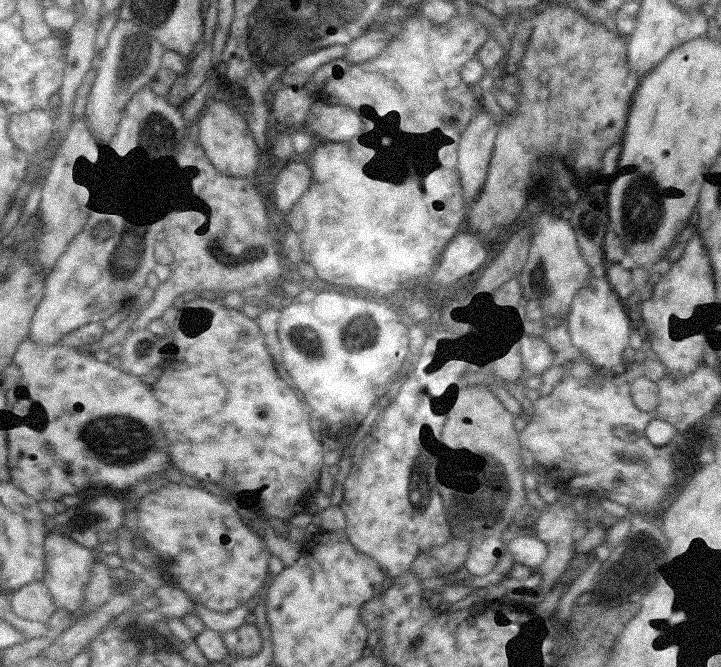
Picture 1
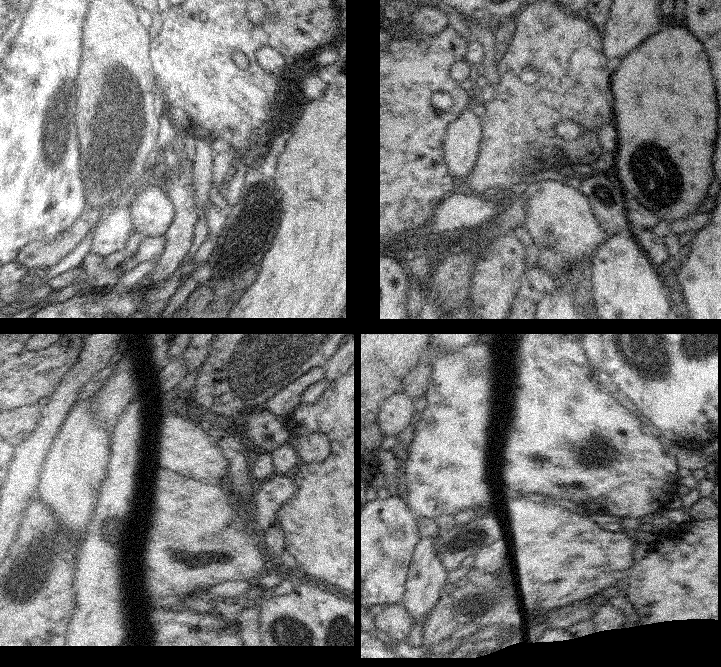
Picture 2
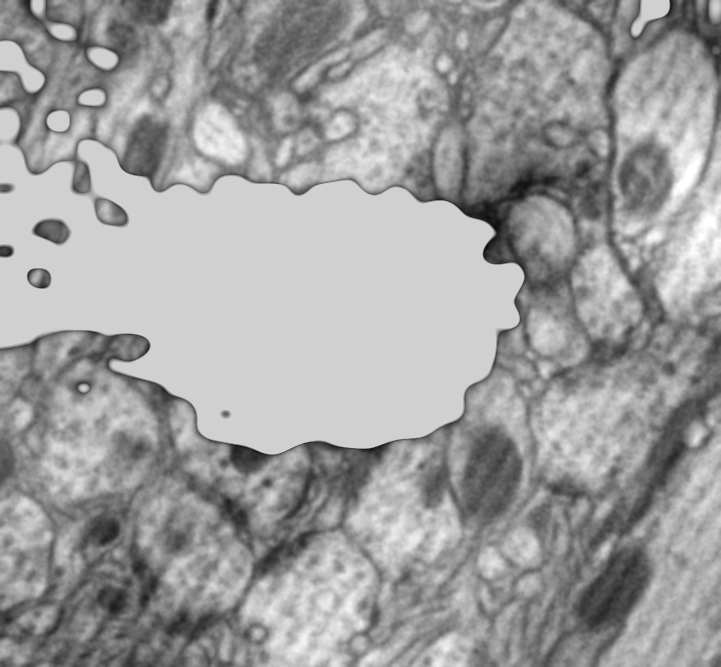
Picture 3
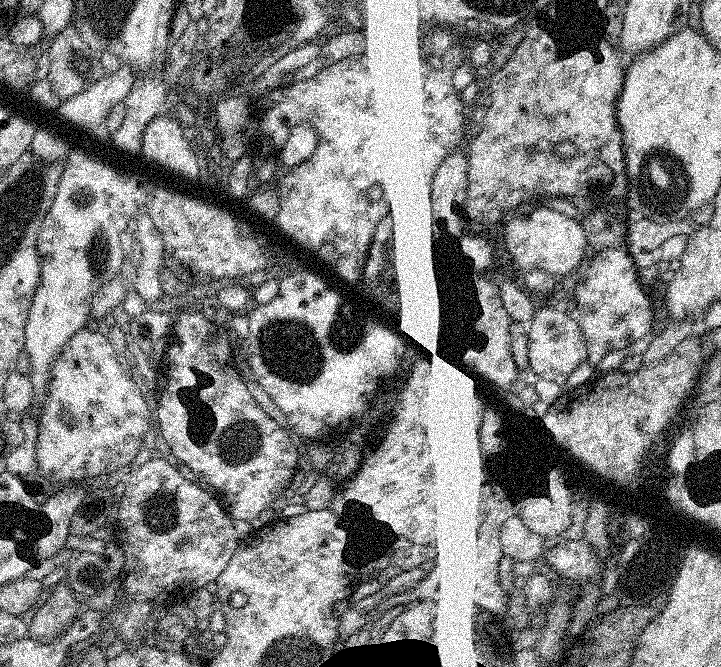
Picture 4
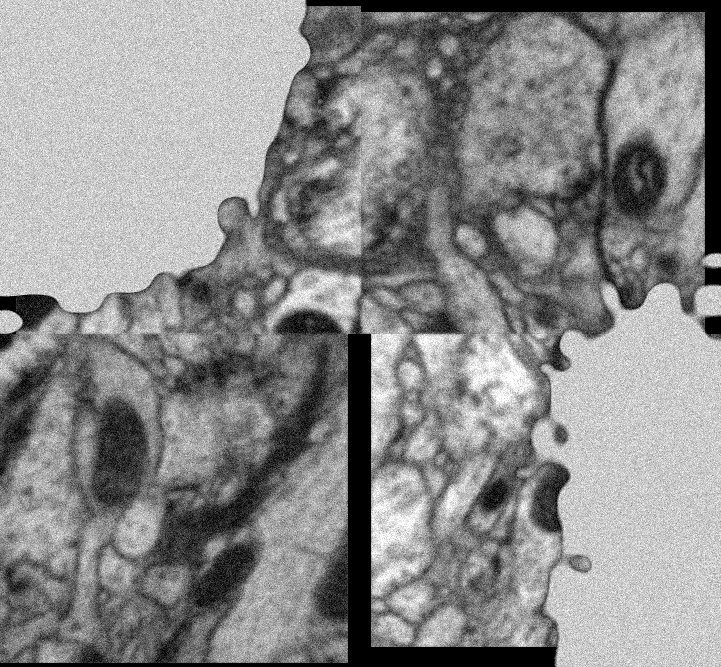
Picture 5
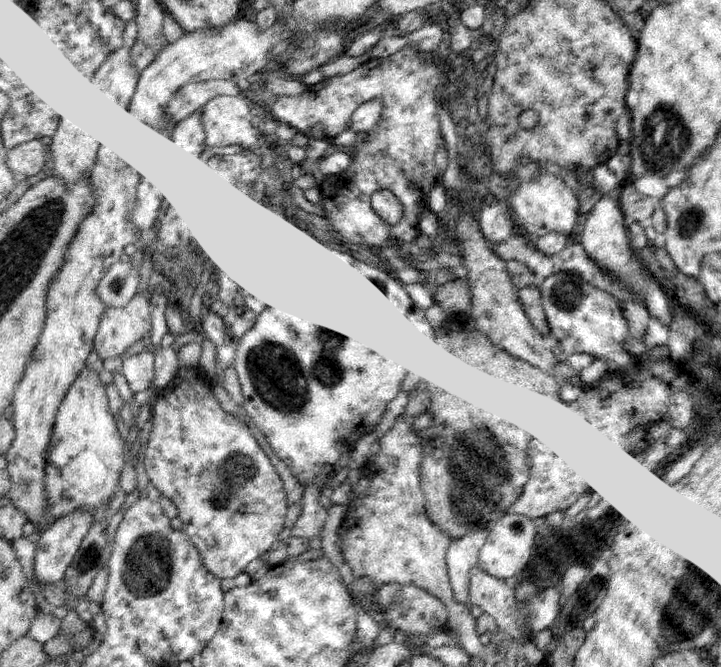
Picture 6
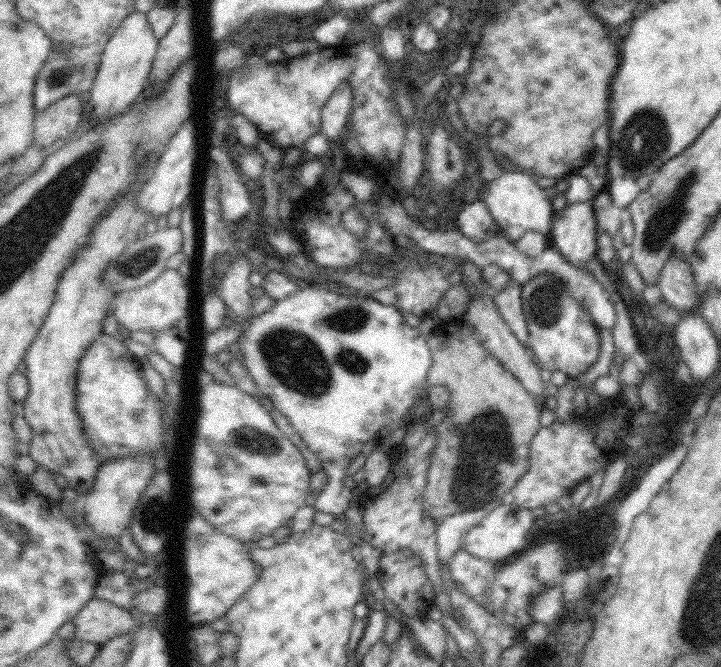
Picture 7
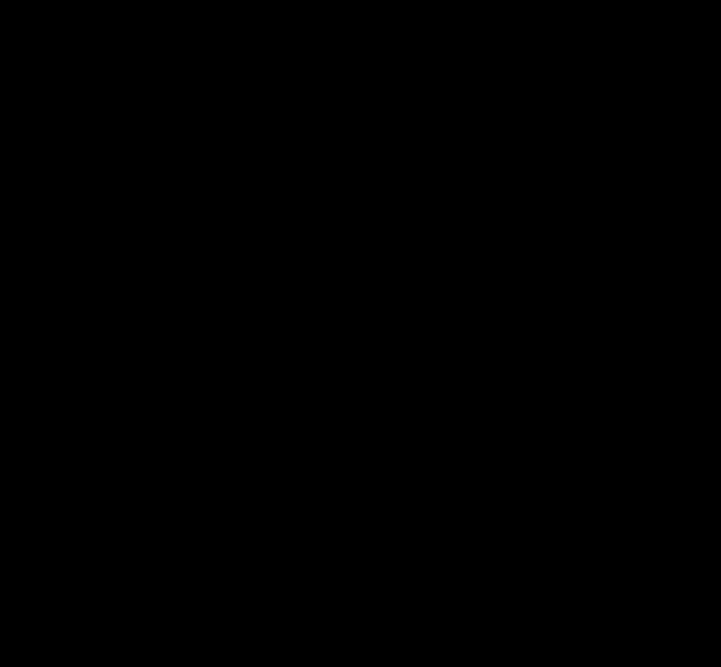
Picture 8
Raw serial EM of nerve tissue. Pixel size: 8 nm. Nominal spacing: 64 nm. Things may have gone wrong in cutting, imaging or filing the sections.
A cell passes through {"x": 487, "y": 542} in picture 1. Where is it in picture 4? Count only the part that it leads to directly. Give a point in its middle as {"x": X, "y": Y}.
{"x": 519, "y": 541}

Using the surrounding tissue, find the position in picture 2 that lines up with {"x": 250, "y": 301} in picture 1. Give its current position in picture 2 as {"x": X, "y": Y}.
{"x": 225, "y": 595}

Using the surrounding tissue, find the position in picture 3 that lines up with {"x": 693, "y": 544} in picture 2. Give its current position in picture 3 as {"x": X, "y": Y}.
{"x": 308, "y": 562}

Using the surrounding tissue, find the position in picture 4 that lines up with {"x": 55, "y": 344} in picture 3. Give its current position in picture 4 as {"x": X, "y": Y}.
{"x": 50, "y": 312}

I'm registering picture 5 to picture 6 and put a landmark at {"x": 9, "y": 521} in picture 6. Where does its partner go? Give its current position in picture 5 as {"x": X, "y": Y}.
{"x": 422, "y": 450}

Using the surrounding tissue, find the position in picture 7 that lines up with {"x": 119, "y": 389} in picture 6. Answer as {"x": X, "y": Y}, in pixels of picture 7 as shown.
{"x": 149, "y": 359}

